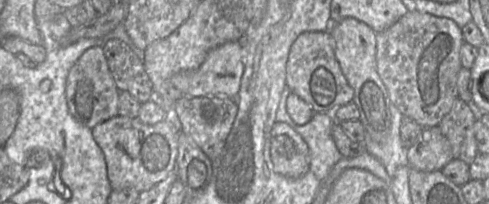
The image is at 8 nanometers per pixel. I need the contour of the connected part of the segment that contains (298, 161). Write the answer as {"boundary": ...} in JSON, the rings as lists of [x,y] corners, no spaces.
{"boundary":[[[274,123],[270,134],[270,155],[274,171],[283,176],[299,178],[309,169],[308,145],[287,123]]]}

